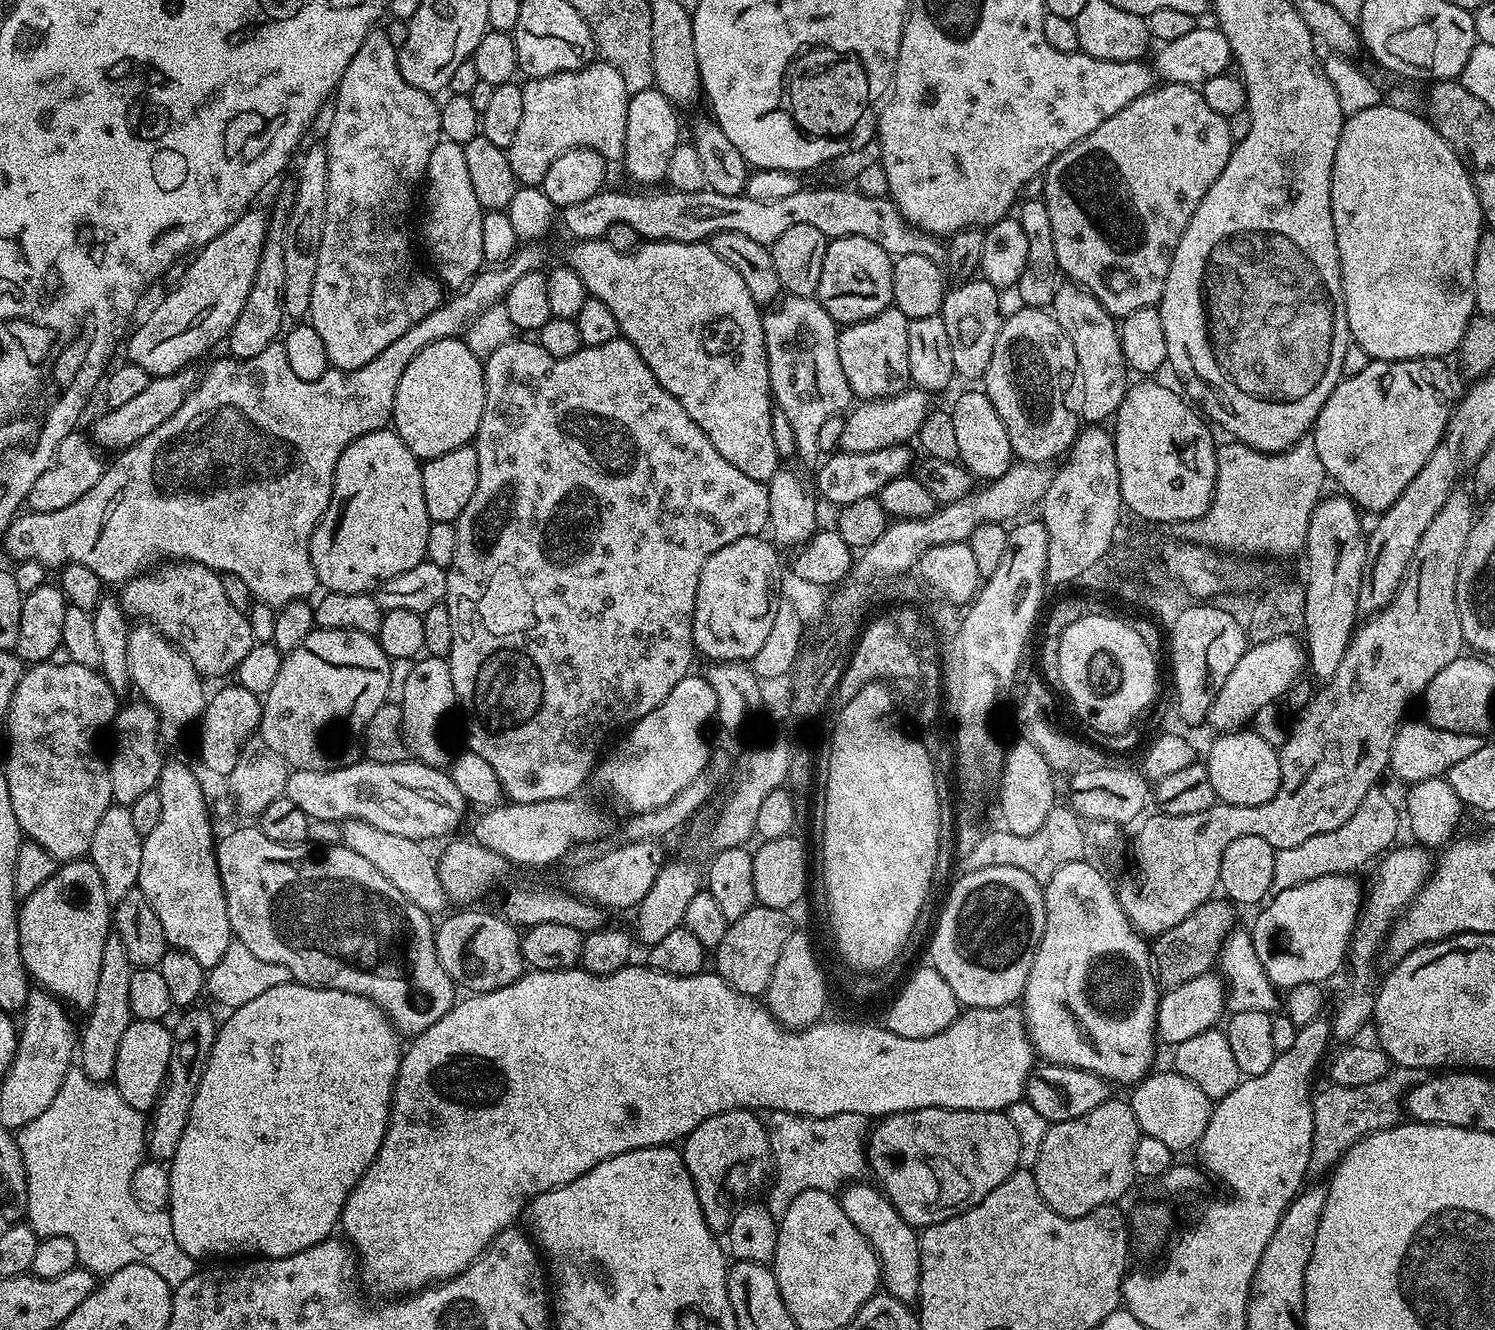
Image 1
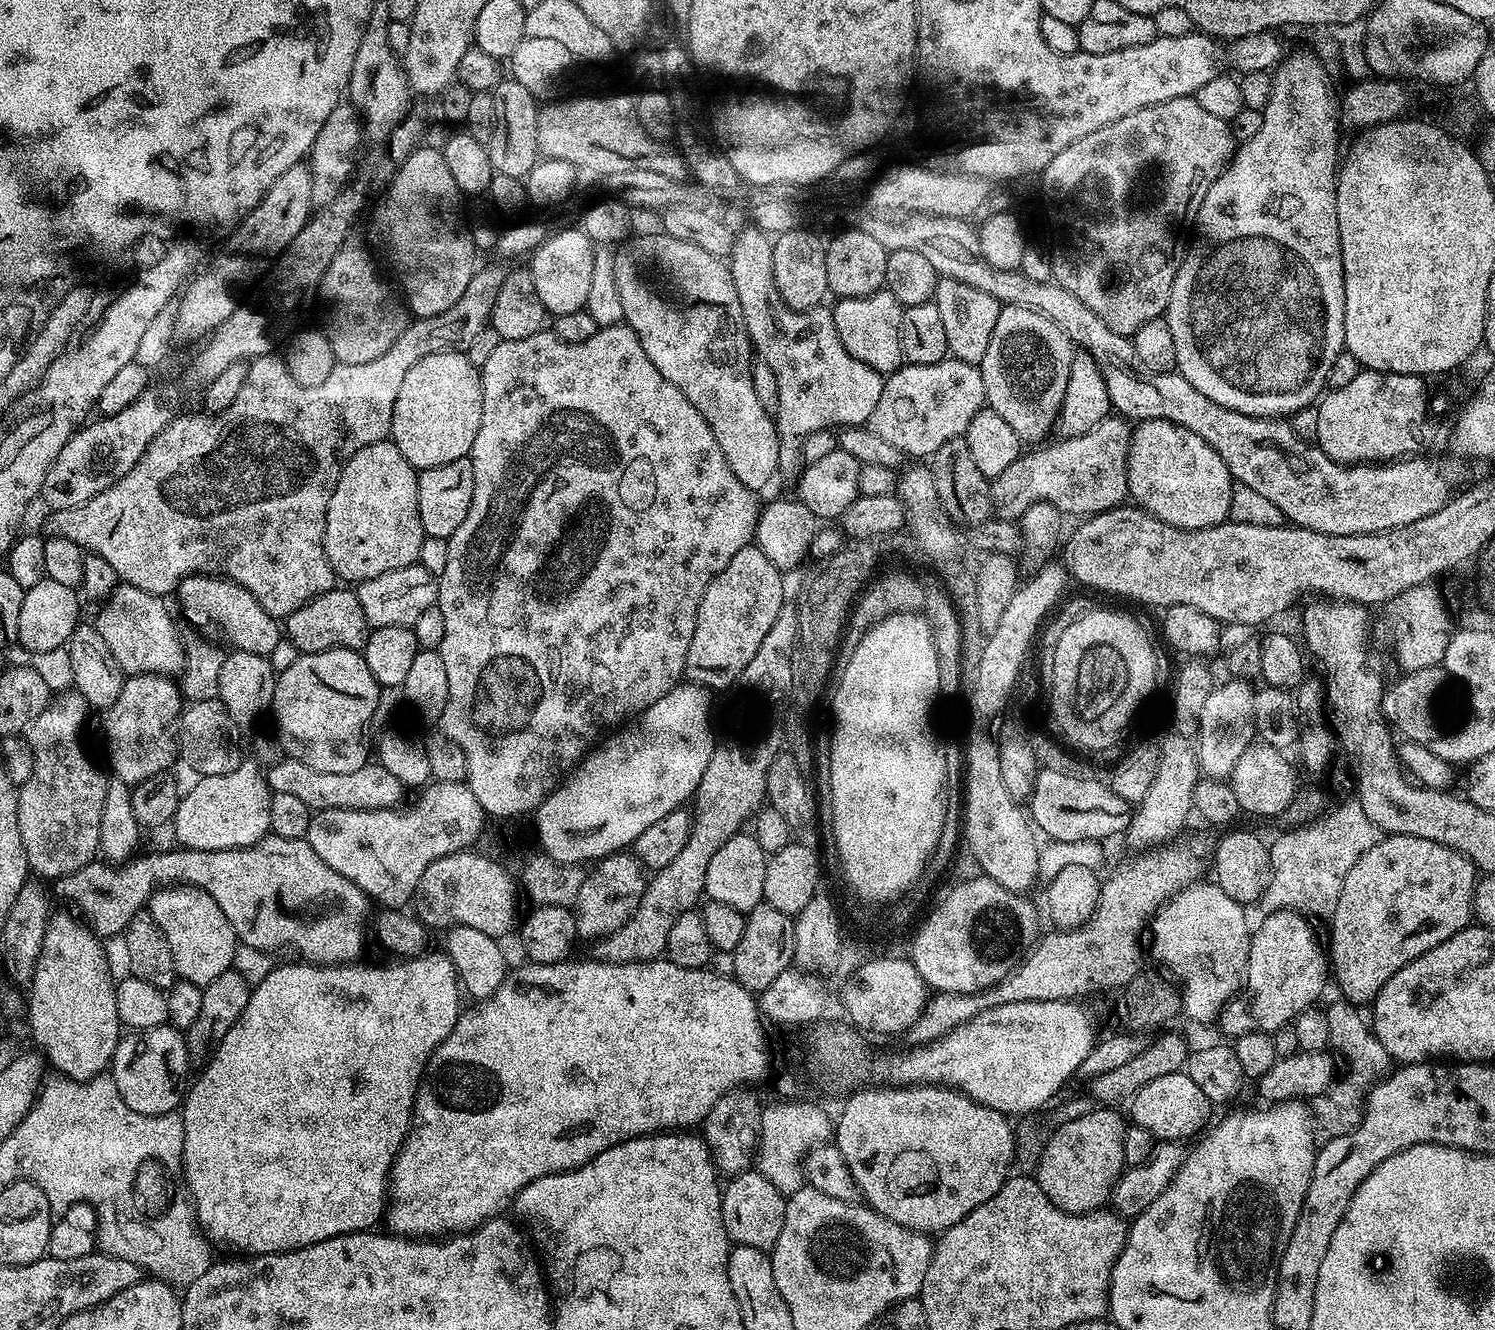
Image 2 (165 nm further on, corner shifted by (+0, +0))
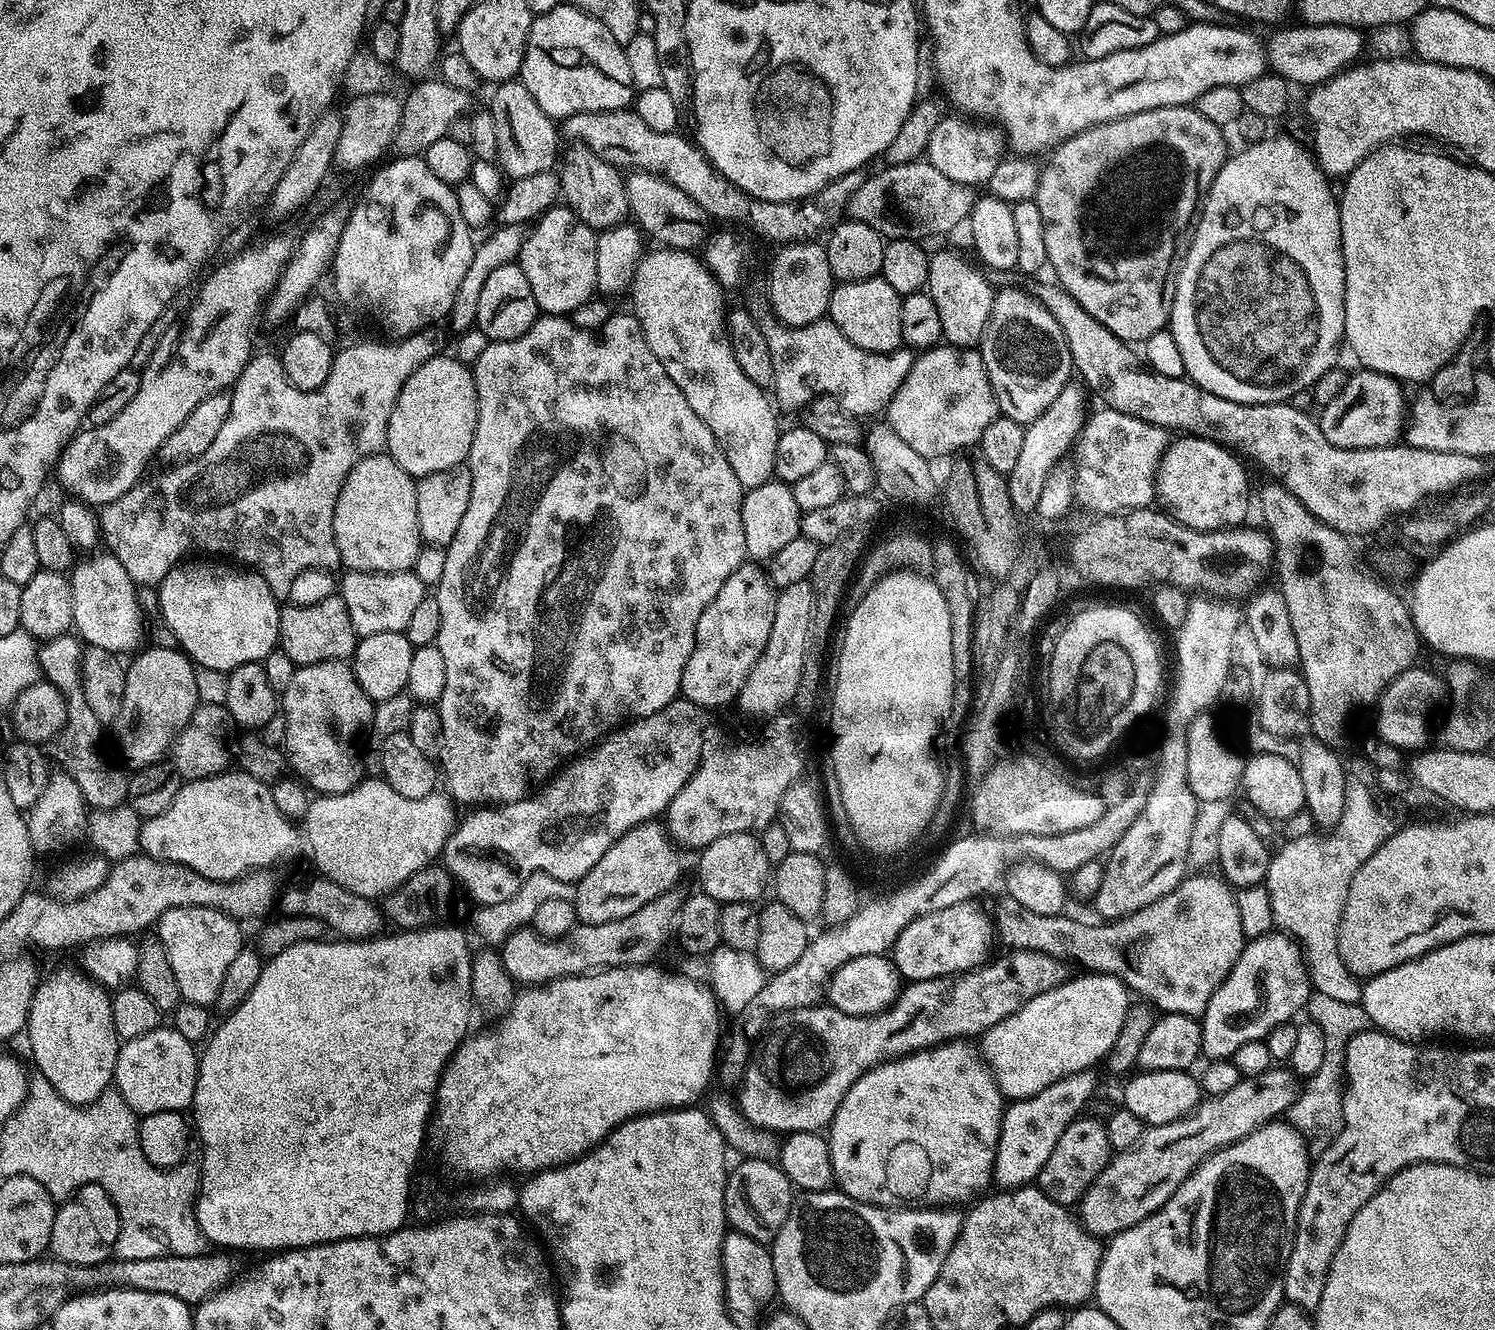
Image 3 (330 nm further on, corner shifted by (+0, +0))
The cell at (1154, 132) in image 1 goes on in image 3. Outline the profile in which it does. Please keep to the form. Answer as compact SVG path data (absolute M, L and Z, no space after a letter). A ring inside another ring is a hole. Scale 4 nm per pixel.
M1170 106L1169 108L1155 108L1138 114L1122 116L1119 120L1111 120L1105 124L1095 124L1084 132L1070 137L1062 144L1051 149L1045 163L1040 170L1038 190L1034 197L1038 206L1038 214L1042 214L1042 230L1046 234L1046 254L1050 268L1056 271L1055 279L1060 287L1077 300L1086 310L1086 314L1093 316L1110 334L1114 334L1121 342L1137 340L1143 342L1150 338L1150 334L1158 334L1169 327L1172 319L1172 303L1176 293L1176 279L1184 265L1184 255L1192 244L1192 234L1196 230L1196 221L1202 207L1202 197L1209 186L1214 182L1218 170L1224 165L1230 155L1228 144L1224 141L1225 129L1219 128L1214 122L1202 118L1195 106Z

